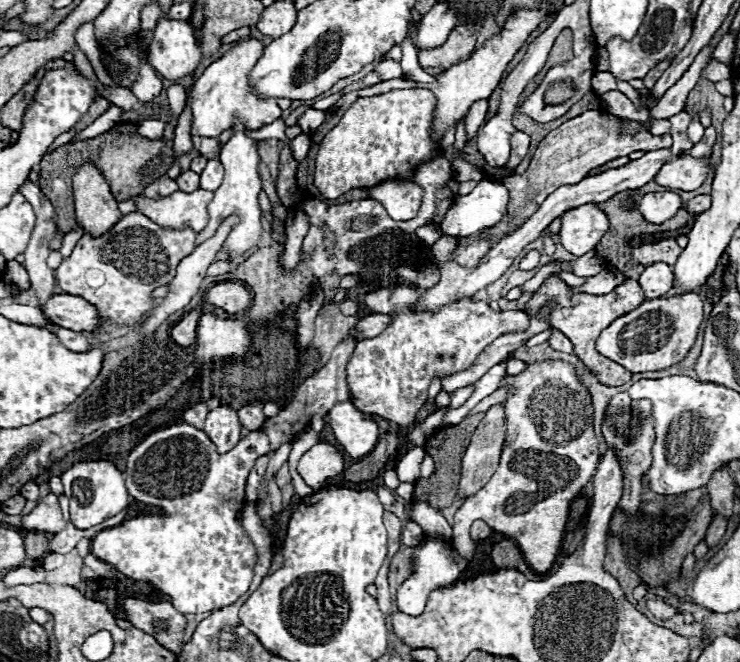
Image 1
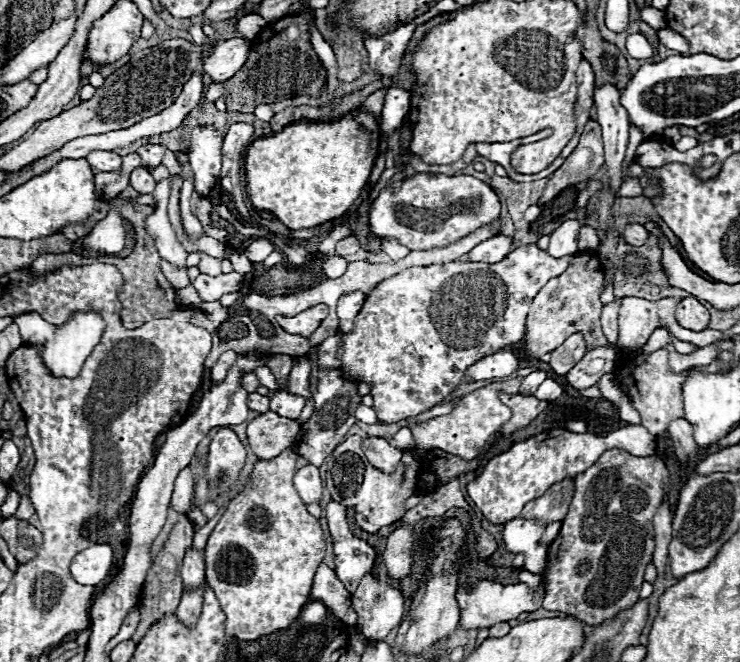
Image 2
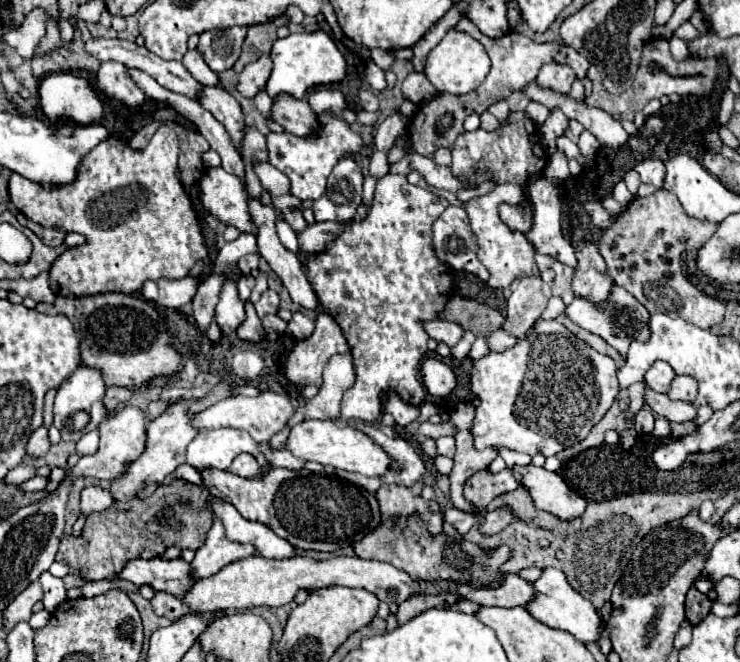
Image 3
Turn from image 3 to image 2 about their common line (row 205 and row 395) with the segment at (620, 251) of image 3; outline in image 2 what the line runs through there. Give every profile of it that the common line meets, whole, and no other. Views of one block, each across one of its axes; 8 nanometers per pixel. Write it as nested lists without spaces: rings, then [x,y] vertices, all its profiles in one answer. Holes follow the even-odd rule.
[[[658,350],[648,356],[648,360],[642,366],[636,366],[634,362],[626,362],[626,374],[618,374],[622,380],[622,386],[628,390],[630,400],[634,408],[642,416],[642,426],[650,430],[654,436],[662,436],[668,430],[668,424],[672,418],[682,418],[682,382],[684,374],[672,374],[668,368],[668,354],[666,350]]]

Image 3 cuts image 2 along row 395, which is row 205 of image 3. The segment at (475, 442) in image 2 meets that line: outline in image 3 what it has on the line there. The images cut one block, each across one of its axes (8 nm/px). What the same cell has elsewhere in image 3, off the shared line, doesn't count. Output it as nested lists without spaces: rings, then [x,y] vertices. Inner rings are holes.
[[[510,182],[510,184],[500,184],[490,194],[474,198],[474,200],[470,200],[466,204],[466,212],[468,212],[468,218],[470,218],[472,230],[474,230],[476,238],[478,238],[478,258],[490,270],[488,286],[492,286],[492,288],[502,290],[502,286],[510,286],[512,280],[522,278],[522,276],[534,276],[534,274],[540,276],[546,282],[550,282],[554,278],[552,272],[540,272],[536,268],[536,264],[534,264],[534,248],[526,240],[526,236],[520,234],[520,232],[508,230],[508,226],[498,216],[498,204],[500,202],[520,202],[522,198],[524,198],[522,186]]]

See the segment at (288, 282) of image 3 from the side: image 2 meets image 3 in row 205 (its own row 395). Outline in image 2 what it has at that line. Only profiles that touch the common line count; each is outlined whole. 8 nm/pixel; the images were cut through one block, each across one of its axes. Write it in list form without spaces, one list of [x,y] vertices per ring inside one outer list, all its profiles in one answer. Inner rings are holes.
[[[254,392],[254,394],[248,394],[248,400],[246,400],[246,404],[248,404],[248,408],[250,408],[250,410],[256,410],[256,412],[264,414],[264,412],[268,412],[270,396],[262,396],[262,394]]]

